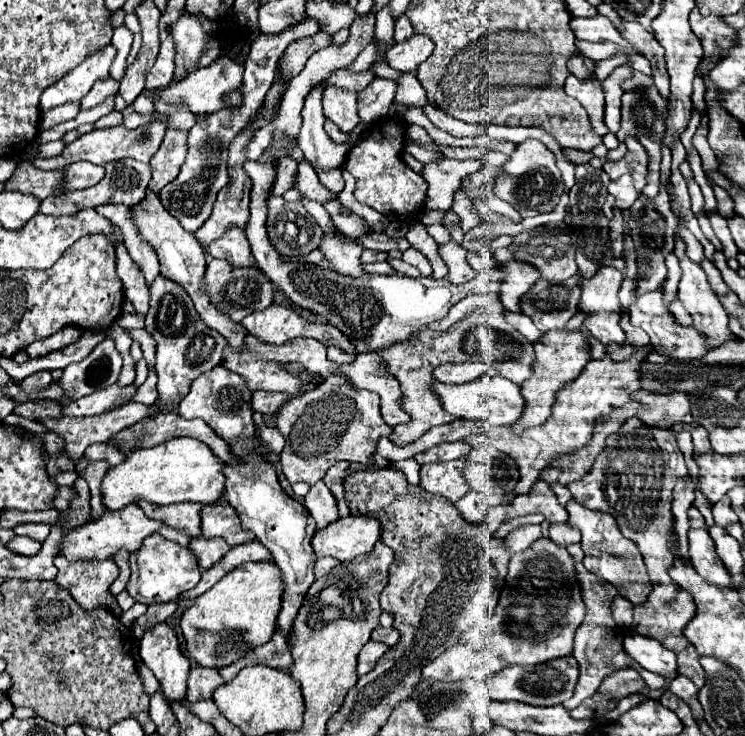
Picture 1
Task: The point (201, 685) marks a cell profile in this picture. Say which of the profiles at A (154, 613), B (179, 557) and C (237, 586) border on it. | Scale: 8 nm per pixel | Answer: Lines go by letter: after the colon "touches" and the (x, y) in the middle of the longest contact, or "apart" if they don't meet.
A: apart
B: apart
C: touches (207, 667)

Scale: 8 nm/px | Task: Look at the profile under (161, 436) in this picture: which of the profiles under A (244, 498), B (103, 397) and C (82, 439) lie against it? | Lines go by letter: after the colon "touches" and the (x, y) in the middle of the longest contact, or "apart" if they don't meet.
A: touches (215, 434)
B: apart
C: touches (127, 427)

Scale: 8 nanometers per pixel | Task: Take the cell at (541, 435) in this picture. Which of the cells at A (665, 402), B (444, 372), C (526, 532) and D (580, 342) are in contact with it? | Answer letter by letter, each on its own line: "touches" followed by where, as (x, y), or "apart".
A: touches (633, 392)
B: apart
C: apart
D: touches (551, 405)

